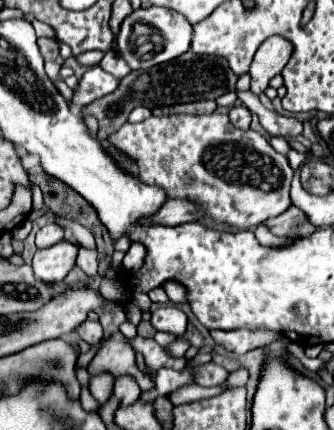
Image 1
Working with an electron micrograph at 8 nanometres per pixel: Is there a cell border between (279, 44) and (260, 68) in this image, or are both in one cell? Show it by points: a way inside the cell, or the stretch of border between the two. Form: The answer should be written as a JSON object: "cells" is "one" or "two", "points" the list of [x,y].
{"cells":"one","points":[[271,56]]}

